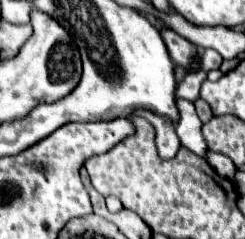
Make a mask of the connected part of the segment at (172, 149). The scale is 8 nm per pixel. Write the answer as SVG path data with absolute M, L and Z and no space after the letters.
M136 109L132 115L140 115L140 117L148 119L154 125L154 129L156 129L156 145L158 145L160 157L172 159L178 153L180 139L176 137L172 119L168 119L164 115L158 115L154 111L148 111L148 109Z

